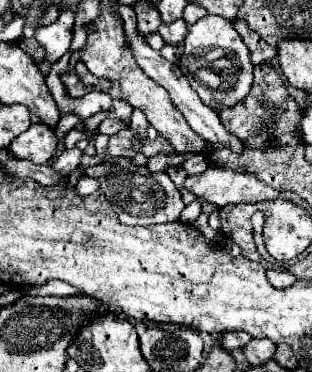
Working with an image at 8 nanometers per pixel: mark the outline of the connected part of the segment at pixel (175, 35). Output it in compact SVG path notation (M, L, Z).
M179 19L179 21L171 23L171 25L161 25L159 33L161 33L161 37L163 37L163 41L167 45L175 45L177 47L177 45L183 45L183 41L185 41L187 25L185 25L183 19Z

